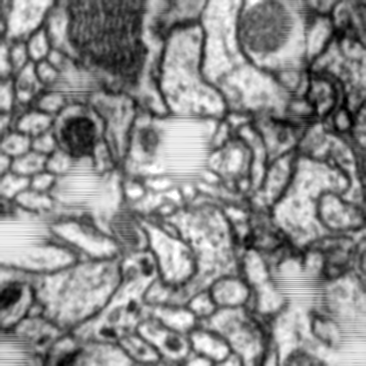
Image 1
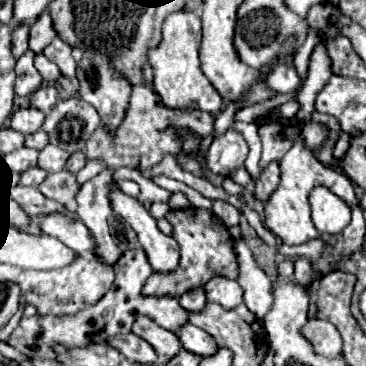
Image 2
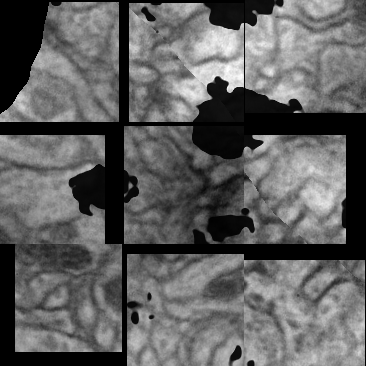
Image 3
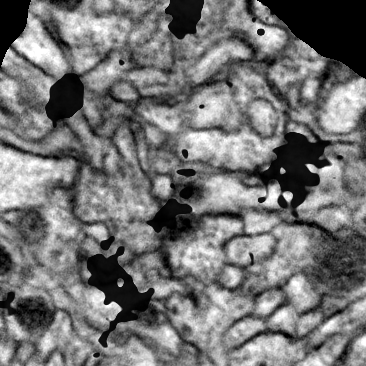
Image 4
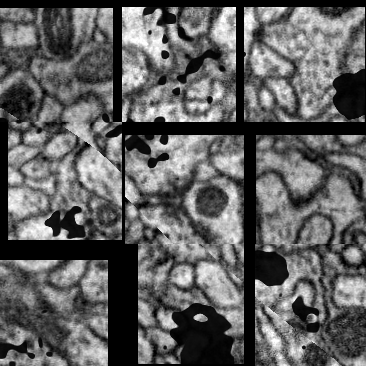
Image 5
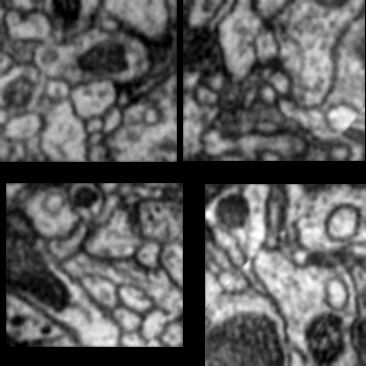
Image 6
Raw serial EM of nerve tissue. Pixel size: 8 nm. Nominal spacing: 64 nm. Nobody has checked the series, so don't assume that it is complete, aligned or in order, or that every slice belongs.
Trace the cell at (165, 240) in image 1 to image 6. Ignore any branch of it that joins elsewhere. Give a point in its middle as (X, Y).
(64, 141)

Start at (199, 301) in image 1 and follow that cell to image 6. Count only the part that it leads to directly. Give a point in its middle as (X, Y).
(149, 256)

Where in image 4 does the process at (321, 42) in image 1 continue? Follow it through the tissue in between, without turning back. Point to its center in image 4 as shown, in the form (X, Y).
(120, 91)

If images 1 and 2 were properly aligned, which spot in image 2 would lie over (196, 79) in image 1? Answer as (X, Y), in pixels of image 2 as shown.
(195, 77)

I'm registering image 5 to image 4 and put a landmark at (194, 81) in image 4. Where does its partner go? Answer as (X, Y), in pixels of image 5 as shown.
(320, 157)

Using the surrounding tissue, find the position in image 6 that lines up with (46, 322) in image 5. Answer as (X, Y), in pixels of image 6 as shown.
(45, 285)

